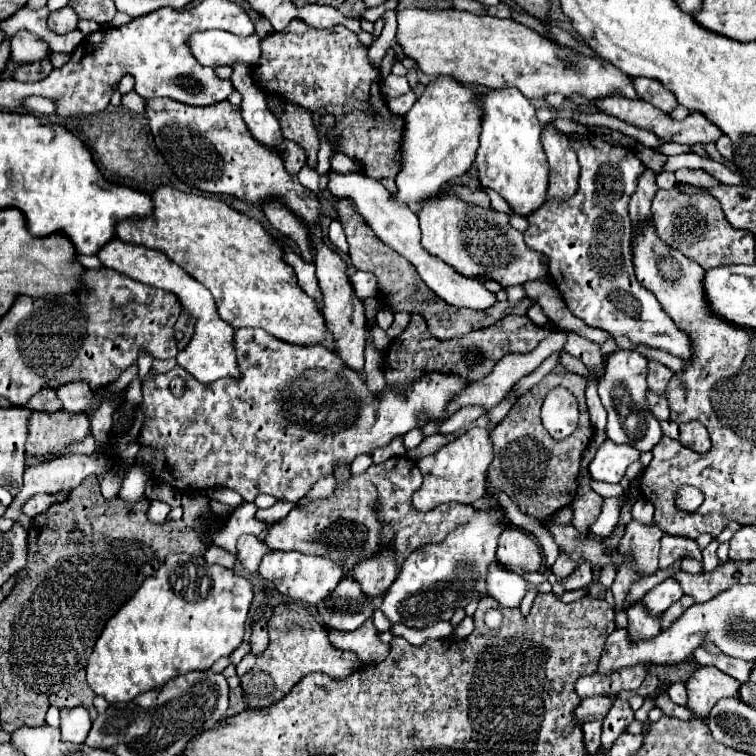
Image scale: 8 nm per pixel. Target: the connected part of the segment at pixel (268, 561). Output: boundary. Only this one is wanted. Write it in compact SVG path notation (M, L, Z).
M268 552L262 558L258 574L266 582L274 584L274 588L280 594L296 602L306 602L306 604L318 604L320 600L330 596L330 592L334 592L340 580L350 576L350 572L346 572L340 564L334 564L326 556L310 556L310 554L300 554L300 552Z

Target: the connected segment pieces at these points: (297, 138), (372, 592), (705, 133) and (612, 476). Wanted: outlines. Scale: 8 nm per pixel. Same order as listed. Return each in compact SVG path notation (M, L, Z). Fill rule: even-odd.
M286 104L286 112L278 118L278 122L282 128L282 136L286 140L296 142L300 148L304 148L306 158L308 158L306 166L316 168L320 138L318 138L318 132L312 124L312 116L308 114L308 110Z
M378 518L378 522L382 524L382 552L378 552L378 556L372 556L370 560L362 560L362 564L356 564L352 570L352 578L360 582L364 594L370 598L382 596L398 576L394 552L390 552L394 528L390 528L390 524L386 524L382 518Z
M606 96L606 100L598 100L598 104L592 104L592 106L596 106L604 114L616 116L618 120L624 120L628 124L634 124L638 128L644 128L648 132L654 132L662 142L678 142L678 144L696 146L696 144L716 142L722 136L722 130L718 126L714 126L710 120L706 120L706 116L702 116L700 112L690 112L688 118L684 118L684 120L678 122L678 120L672 120L668 114L664 114L662 110L654 108L648 102L642 102L642 100L626 100L622 96Z
M606 440L594 460L588 466L590 478L596 482L620 482L626 468L640 458L640 452L632 448L630 444L614 444L612 440Z

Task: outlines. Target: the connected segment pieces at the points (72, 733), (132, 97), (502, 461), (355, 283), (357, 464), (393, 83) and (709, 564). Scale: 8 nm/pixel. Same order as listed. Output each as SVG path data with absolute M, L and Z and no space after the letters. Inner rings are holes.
M62 708L60 710L60 730L62 730L62 740L72 742L72 744L82 744L90 730L92 722L88 718L86 708Z
M128 92L128 94L122 96L122 106L126 106L132 112L142 114L144 112L144 104L146 104L146 100L142 96L138 96L136 92Z
M558 364L554 370L550 370L550 374L546 374L542 378L540 384L536 384L526 394L522 394L522 398L516 400L516 404L506 414L506 418L490 432L492 444L494 444L494 460L488 468L488 480L494 486L502 488L512 500L516 500L518 508L524 514L534 516L538 520L548 518L548 516L556 514L558 510L570 506L576 498L576 488L578 488L576 476L578 476L580 458L594 434L590 416L588 416L586 398L584 398L584 388L586 388L586 380L582 376L578 376L570 370L566 370L562 364ZM556 386L568 388L576 396L578 410L580 410L578 428L574 430L572 436L568 436L564 440L550 438L550 434L546 432L546 428L540 422L542 400Z
M354 272L352 276L348 276L350 284L352 284L352 290L354 294L360 298L360 300L366 300L370 296L376 294L376 280L370 272Z
M360 454L360 456L356 456L354 460L352 460L352 466L350 466L350 470L354 472L354 474L360 474L360 472L364 472L368 466L372 464L372 458L370 458L370 454Z
M386 76L384 82L382 82L382 94L384 98L394 98L394 96L400 96L400 94L406 94L410 92L410 84L408 84L408 78L406 76Z
M712 540L712 542L702 550L702 566L704 566L704 570L714 570L714 568L718 566L716 548L718 548L718 542Z

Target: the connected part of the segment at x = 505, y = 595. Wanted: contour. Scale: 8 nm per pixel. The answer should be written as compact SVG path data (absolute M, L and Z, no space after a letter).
M496 562L488 572L488 592L502 608L518 608L522 598L533 585L528 584L522 576L504 570Z

